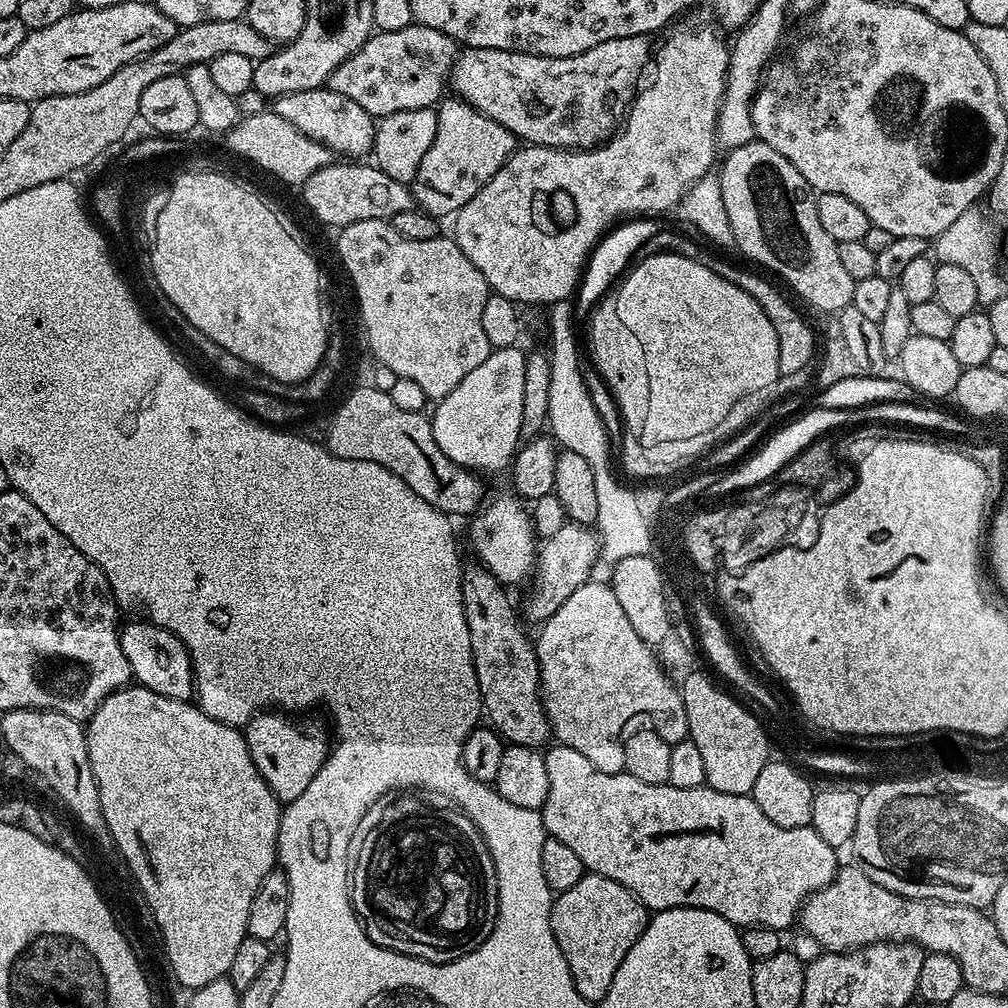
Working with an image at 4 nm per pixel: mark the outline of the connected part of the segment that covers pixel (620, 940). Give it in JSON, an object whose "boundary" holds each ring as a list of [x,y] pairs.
{"boundary":[[[586,870],[571,887],[558,889],[551,893],[548,901],[550,910],[550,926],[554,926],[554,935],[558,938],[558,946],[562,946],[562,954],[572,975],[574,986],[582,998],[588,1000],[589,1005],[596,1005],[602,998],[606,998],[606,990],[610,990],[610,982],[614,978],[614,970],[618,962],[630,950],[634,938],[642,934],[650,915],[649,905],[630,886],[618,882],[601,872]]]}

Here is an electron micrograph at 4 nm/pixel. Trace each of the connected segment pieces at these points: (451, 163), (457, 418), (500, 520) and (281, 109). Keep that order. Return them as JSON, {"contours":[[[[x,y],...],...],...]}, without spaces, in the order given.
{"contours":[[[[448,99],[439,101],[436,108],[438,130],[434,134],[434,142],[430,142],[430,150],[426,150],[426,158],[422,158],[422,166],[418,166],[418,174],[412,179],[410,187],[413,201],[422,211],[429,212],[432,216],[452,218],[462,206],[466,206],[466,202],[470,202],[470,198],[474,198],[474,194],[478,194],[478,190],[482,190],[482,186],[486,186],[486,182],[490,182],[490,178],[494,178],[494,174],[498,174],[509,156],[517,151],[518,140],[510,130],[506,130],[506,126],[494,122],[466,101]]],[[[519,345],[493,349],[482,366],[470,370],[450,394],[435,405],[436,413],[431,413],[430,419],[434,430],[438,430],[438,438],[442,440],[442,446],[450,450],[450,454],[461,458],[468,456],[488,456],[495,448],[500,448],[512,435],[522,433],[522,406],[523,391],[526,390],[526,357],[527,353],[521,351]]],[[[497,495],[490,506],[469,521],[468,544],[472,551],[495,571],[500,580],[509,586],[516,586],[525,581],[533,566],[538,536],[531,513],[527,509],[522,510],[521,501],[515,495],[509,495]]],[[[325,86],[275,97],[274,110],[286,118],[294,130],[302,130],[306,138],[314,138],[314,142],[326,146],[337,157],[364,158],[372,151],[377,121],[369,112],[362,110],[358,102],[346,98],[346,94],[338,94],[333,88]]]]}

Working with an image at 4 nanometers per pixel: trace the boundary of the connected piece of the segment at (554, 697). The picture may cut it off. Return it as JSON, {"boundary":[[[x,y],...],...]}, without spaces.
{"boundary":[[[587,586],[575,588],[566,598],[566,602],[562,602],[562,606],[558,606],[558,610],[554,610],[554,614],[550,614],[550,618],[546,618],[546,622],[542,622],[542,626],[531,637],[530,651],[533,659],[536,661],[537,700],[540,704],[541,717],[543,718],[545,727],[547,728],[548,726],[550,728],[551,739],[558,744],[574,746],[574,750],[582,750],[586,754],[586,758],[598,762],[598,766],[602,766],[611,772],[616,768],[625,767],[626,746],[624,745],[624,738],[626,729],[629,727],[628,720],[634,719],[635,716],[644,716],[640,718],[651,724],[654,730],[658,730],[662,735],[669,738],[679,737],[685,731],[686,713],[681,701],[677,697],[675,700],[674,697],[668,696],[668,691],[670,691],[669,685],[666,683],[664,677],[661,676],[660,669],[656,667],[655,661],[652,660],[652,652],[649,645],[646,643],[644,637],[638,634],[638,630],[634,630],[634,626],[630,626],[630,618],[626,618],[626,614],[622,614],[622,606],[618,606],[615,597],[607,591],[599,592],[598,589],[587,588]]]}

